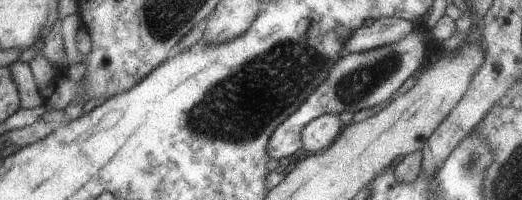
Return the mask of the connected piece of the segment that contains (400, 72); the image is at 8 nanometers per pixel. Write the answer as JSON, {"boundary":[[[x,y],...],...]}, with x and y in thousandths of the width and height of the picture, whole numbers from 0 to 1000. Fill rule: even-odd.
{"boundary":[[[814,150],[785,155],[774,190],[755,220],[736,225],[707,255],[659,265],[638,320],[628,380],[588,480],[588,495],[544,595],[527,650],[511,715],[511,780],[536,800],[559,780],[577,740],[575,650],[594,600],[617,570],[649,575],[653,560],[682,560],[693,540],[709,540],[716,520],[736,510],[759,445],[797,360],[797,340],[812,300]]]}

